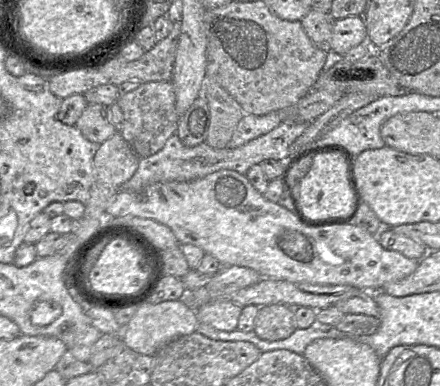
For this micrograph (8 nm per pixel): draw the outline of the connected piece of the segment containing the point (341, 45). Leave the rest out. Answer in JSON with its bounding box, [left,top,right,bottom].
[331,16,367,56]

